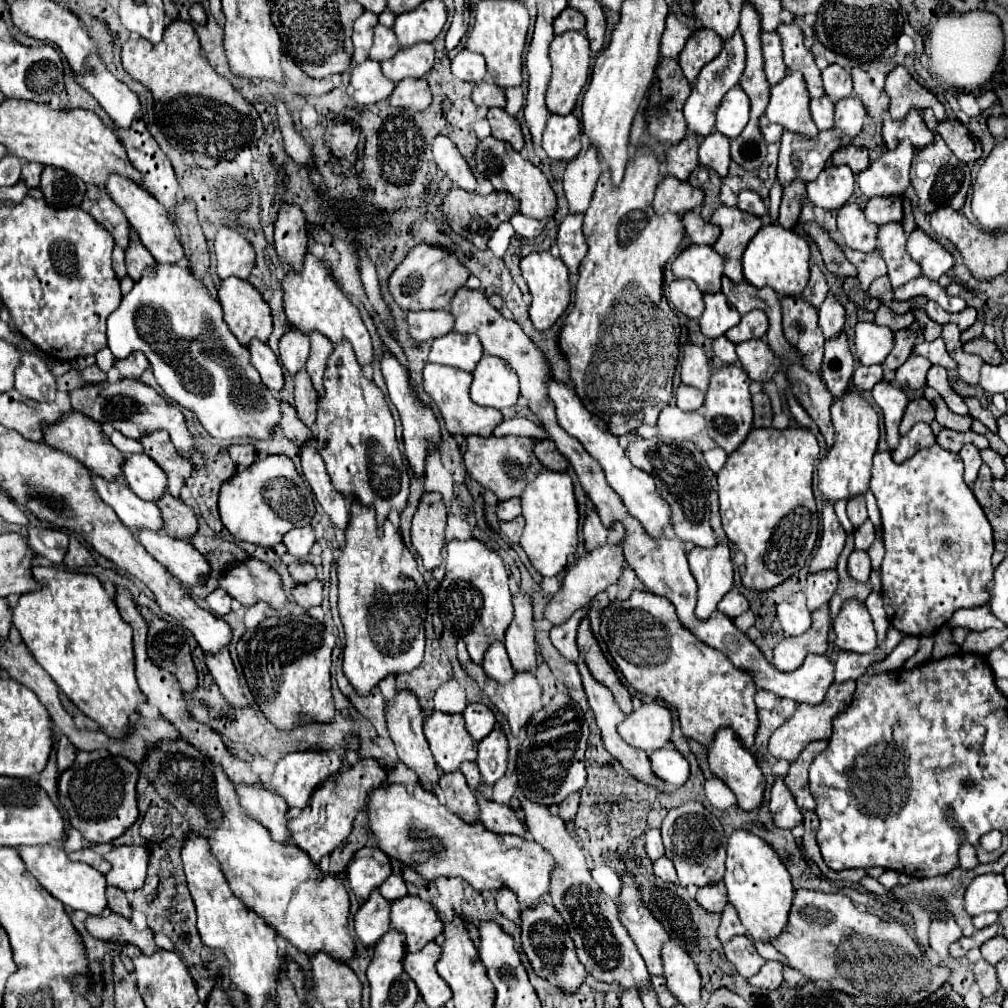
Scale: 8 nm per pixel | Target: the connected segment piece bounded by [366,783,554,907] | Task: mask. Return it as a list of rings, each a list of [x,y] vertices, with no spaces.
[[[392,783],[386,789],[372,789],[366,803],[366,813],[370,837],[376,839],[378,847],[402,865],[416,869],[426,881],[438,877],[460,877],[476,891],[496,891],[508,887],[518,895],[522,907],[534,907],[550,889],[554,859],[550,853],[544,853],[536,841],[524,837],[526,827],[508,805],[478,799],[478,819],[484,825],[468,825],[458,815],[450,813],[438,801],[434,791],[422,789],[420,783],[416,783],[410,791],[402,783]]]

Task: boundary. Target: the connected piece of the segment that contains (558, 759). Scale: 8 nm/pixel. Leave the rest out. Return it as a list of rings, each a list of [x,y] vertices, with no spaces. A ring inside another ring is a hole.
[[[556,693],[542,711],[534,713],[526,733],[528,737],[522,741],[516,759],[518,785],[526,799],[550,807],[562,803],[570,793],[580,791],[586,783],[584,751],[588,739],[588,723],[580,705],[574,703],[570,695]]]

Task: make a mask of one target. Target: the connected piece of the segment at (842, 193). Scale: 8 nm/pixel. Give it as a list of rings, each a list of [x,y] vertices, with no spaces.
[[[832,165],[822,169],[818,179],[810,181],[808,185],[808,199],[826,211],[842,207],[852,193],[854,193],[854,173],[846,165],[840,167]]]

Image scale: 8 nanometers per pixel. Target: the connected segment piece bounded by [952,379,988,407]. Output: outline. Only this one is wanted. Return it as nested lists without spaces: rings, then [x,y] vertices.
[[[956,381],[954,385],[952,385],[952,389],[960,395],[960,397],[976,397],[976,399],[980,399],[980,403],[984,405],[984,407],[988,407],[988,399],[986,399],[986,395],[984,395],[984,389],[980,389],[980,385],[966,385],[964,381]]]

